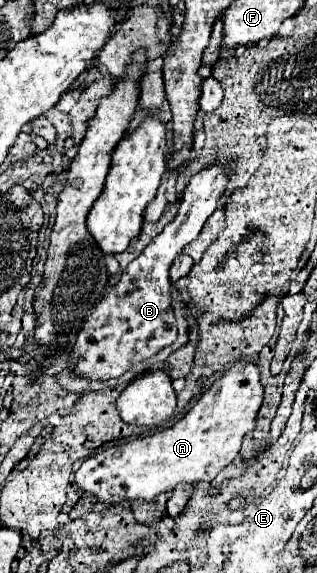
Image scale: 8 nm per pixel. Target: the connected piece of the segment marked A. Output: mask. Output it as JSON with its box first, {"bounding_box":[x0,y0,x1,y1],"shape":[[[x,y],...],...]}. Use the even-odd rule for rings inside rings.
{"bounding_box":[76,362,264,506],"shape":[[[236,362],[172,428],[104,448],[82,462],[76,472],[76,484],[100,504],[120,506],[134,500],[152,502],[162,492],[174,490],[176,484],[192,484],[200,480],[210,482],[236,458],[244,434],[254,430],[254,418],[262,398],[264,390],[256,364]]]}

